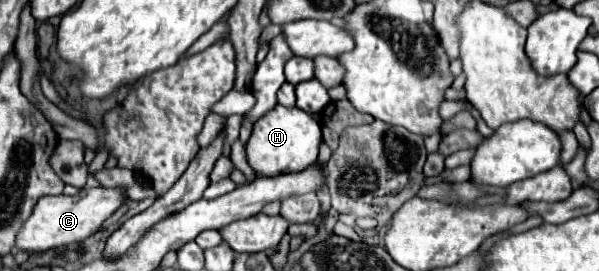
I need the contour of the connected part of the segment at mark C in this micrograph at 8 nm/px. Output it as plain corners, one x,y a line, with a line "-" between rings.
82,188
76,196
46,196
40,198
34,206
30,218
22,224
16,236
16,248
26,252
46,252
52,248
70,246
74,242
82,242
90,234
94,234
102,222
124,204
126,194
118,188

